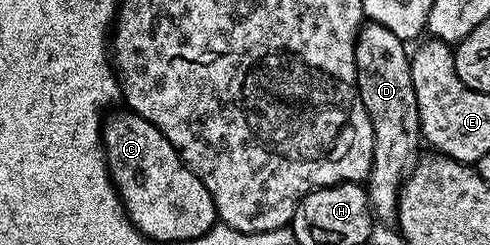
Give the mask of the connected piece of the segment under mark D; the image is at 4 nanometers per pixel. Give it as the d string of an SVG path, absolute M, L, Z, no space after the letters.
M363 23L358 30L358 41L354 43L354 61L358 67L358 93L368 110L372 122L374 149L372 166L366 194L370 200L370 210L379 221L393 221L398 215L398 194L419 155L420 114L416 106L416 90L412 86L410 56L407 45L380 24Z

